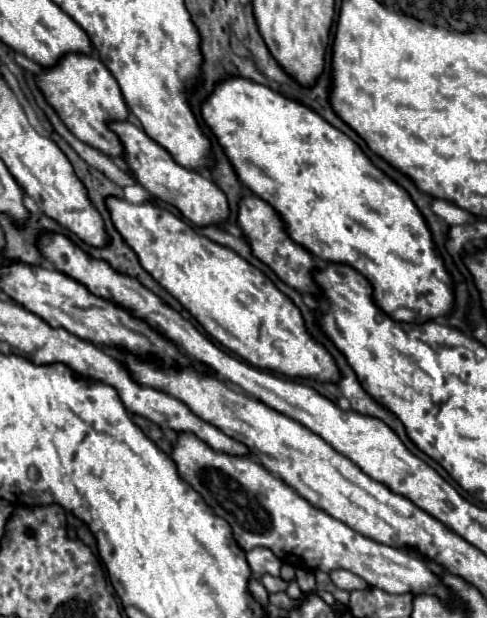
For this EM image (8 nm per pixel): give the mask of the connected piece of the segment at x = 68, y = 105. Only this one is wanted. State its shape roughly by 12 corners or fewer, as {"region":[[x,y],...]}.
{"region":[[65,55],[37,85],[67,129],[123,157],[129,109],[97,57]]}

